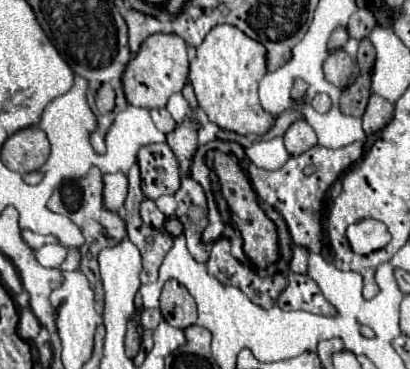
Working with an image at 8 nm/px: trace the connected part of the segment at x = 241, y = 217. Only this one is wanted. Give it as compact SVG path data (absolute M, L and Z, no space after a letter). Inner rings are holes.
M215 151L215 157L213 157L213 169L219 177L219 183L221 183L221 193L229 205L229 211L231 211L231 219L235 223L235 227L239 229L241 237L243 237L243 251L245 255L257 265L257 267L267 267L269 263L277 261L277 229L275 229L275 223L263 213L263 209L259 207L257 203L257 195L245 175L245 171L241 169L241 161L235 157L235 155L227 155L227 153L221 153L221 151Z

